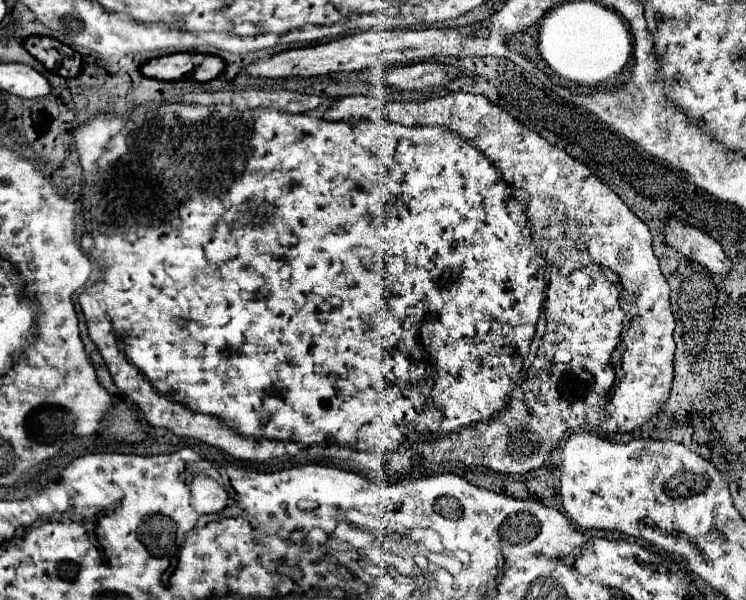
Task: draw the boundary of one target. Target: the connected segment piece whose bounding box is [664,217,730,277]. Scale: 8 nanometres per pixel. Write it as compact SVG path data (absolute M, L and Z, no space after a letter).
M670 217L664 229L664 241L688 259L708 267L714 275L726 277L730 273L730 259L724 255L722 247L710 235L696 227L684 225L676 217Z

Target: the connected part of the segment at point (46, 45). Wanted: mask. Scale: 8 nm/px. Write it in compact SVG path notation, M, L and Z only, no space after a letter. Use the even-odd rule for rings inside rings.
M28 37L24 47L46 69L62 77L76 77L82 71L82 55L54 37Z

